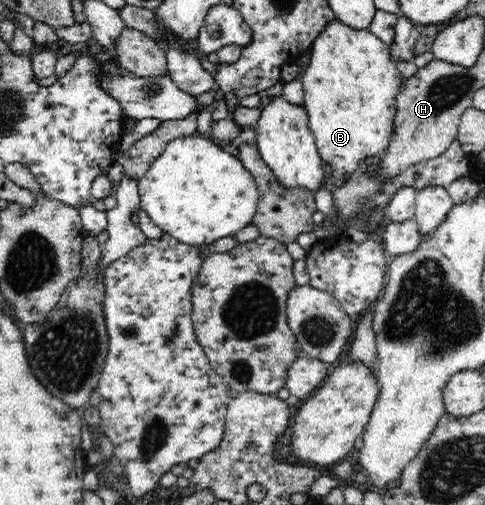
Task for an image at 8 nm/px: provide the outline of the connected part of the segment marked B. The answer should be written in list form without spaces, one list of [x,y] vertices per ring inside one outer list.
[[[334,17],[327,27],[314,39],[309,51],[309,62],[302,70],[301,81],[304,90],[304,107],[308,114],[308,125],[315,137],[315,144],[323,161],[330,163],[334,171],[331,185],[340,186],[350,182],[350,172],[362,163],[362,159],[379,155],[388,147],[392,135],[392,121],[397,111],[397,95],[405,78],[396,67],[390,53],[390,45],[376,37],[368,28],[354,29],[342,24]]]

